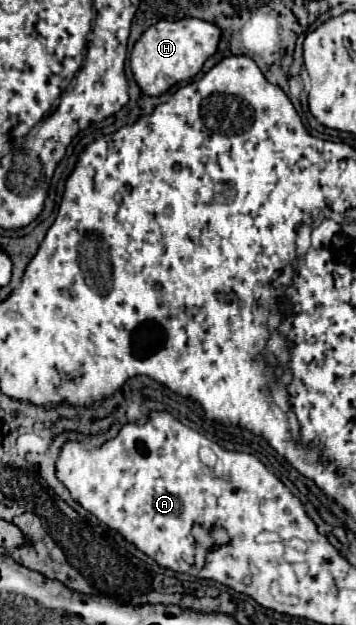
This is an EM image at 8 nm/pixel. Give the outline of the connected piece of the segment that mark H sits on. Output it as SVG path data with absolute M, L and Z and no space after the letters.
M180 19L180 21L158 21L148 27L136 41L130 55L130 69L134 81L144 95L162 95L172 85L192 79L204 61L214 55L220 41L220 29L202 19Z

